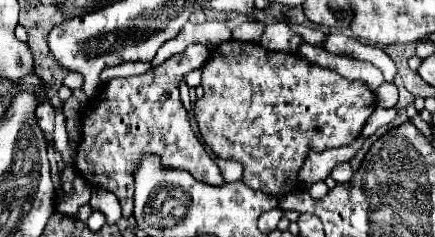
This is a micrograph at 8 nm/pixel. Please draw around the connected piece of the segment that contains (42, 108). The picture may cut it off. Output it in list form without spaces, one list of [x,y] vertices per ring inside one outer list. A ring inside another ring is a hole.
[[[45,101],[43,105],[39,105],[35,109],[35,117],[37,117],[39,127],[43,129],[43,133],[51,135],[53,133],[53,127],[55,127],[55,123],[53,123],[55,121],[55,109],[53,109],[53,105],[49,101]]]

